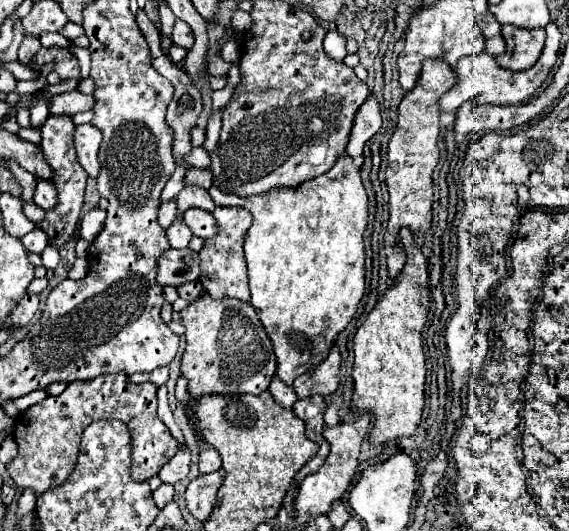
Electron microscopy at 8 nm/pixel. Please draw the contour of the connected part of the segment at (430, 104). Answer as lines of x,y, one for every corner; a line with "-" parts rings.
428,59
422,63
422,71
418,77
416,87
404,95
402,103
398,105
398,127
388,143
388,169
386,169
386,185
390,193
390,219
384,235
384,247
388,255
388,277
394,285
398,273
402,273
406,263
404,245
400,241
400,229
408,227
414,235
422,233
426,235
432,227
432,173
438,163
440,151
438,151
438,133
440,133
440,97
456,83
454,69
440,61
440,59

